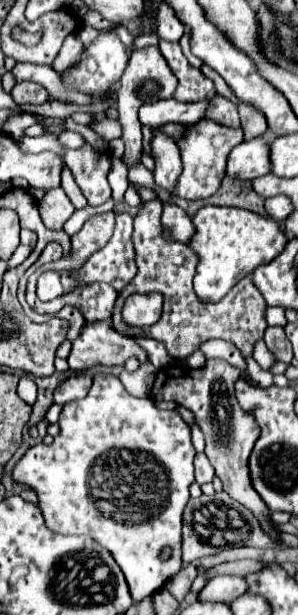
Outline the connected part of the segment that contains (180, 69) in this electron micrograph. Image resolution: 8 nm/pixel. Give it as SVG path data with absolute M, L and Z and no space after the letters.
M159 39L159 51L163 53L171 71L179 79L179 87L177 87L173 99L177 99L181 103L193 103L193 101L207 99L215 91L213 81L207 79L201 73L201 69L195 69L193 65L189 65L185 55L181 53L179 43Z

